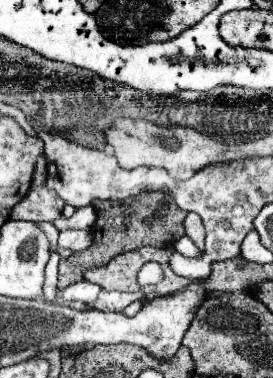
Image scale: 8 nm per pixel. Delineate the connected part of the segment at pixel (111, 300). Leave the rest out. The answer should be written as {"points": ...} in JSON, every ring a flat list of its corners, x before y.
{"points":[[106,292,106,294,102,294,102,298,98,300,98,308,100,308,100,310,122,312,122,310,126,308,126,304,130,304,130,302,138,300,138,298,140,298,140,292,128,294,128,298,122,296,122,294,118,294,118,292]]}

